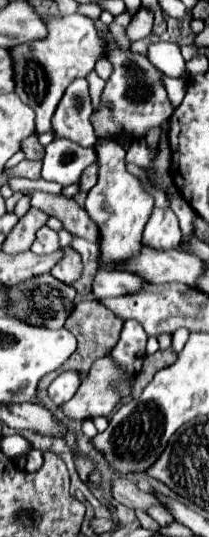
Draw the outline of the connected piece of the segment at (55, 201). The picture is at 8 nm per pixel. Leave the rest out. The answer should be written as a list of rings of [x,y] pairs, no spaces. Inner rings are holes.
[[[29,191],[29,195],[33,207],[43,209],[47,215],[57,217],[69,233],[97,243],[99,239],[97,225],[89,219],[87,211],[75,203],[75,199],[67,199],[63,195],[39,193],[39,191]]]

